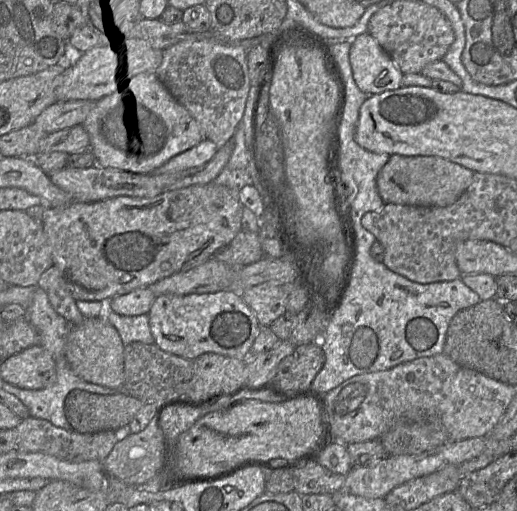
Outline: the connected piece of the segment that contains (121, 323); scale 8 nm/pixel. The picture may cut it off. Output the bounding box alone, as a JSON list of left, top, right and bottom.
[104,307,154,346]

